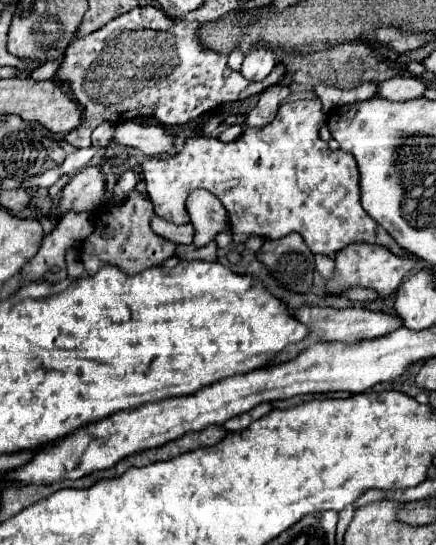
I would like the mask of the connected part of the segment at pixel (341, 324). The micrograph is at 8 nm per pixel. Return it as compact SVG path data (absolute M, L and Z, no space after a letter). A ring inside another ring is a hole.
M299 308L293 312L297 320L301 320L305 326L309 326L309 336L299 342L299 352L307 348L309 344L315 342L359 342L365 338L377 338L385 336L397 328L403 326L403 320L399 316L387 314L387 312L373 312L367 308L345 308L345 310L335 310L335 308Z

